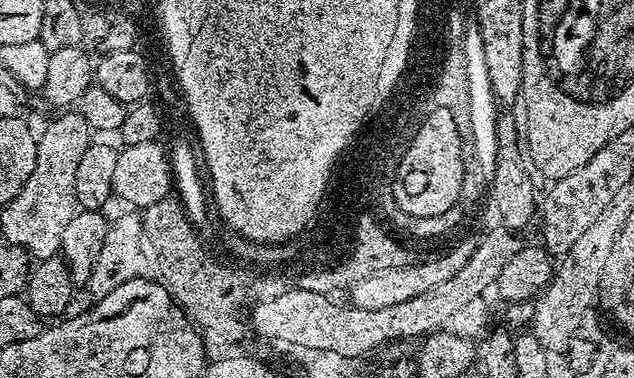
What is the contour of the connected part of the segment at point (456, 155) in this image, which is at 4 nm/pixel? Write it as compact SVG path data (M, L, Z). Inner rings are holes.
M434 108L426 112L417 125L413 152L405 156L405 168L401 168L401 180L405 180L405 184L401 184L397 197L408 212L418 217L441 215L458 207L465 163L461 128L453 115L455 112L452 108Z

